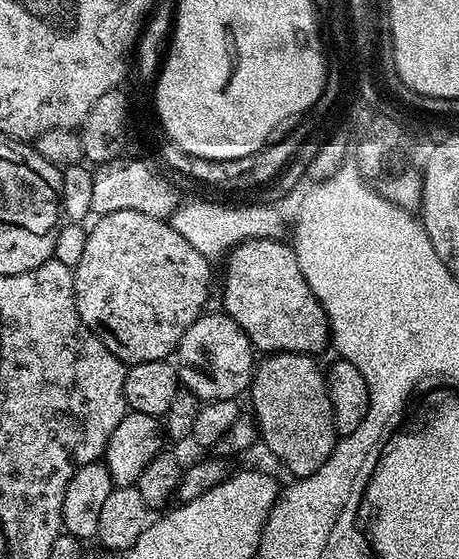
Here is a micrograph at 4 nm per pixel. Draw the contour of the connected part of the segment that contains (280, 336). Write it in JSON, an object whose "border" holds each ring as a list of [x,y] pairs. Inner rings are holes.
{"border":[[[247,239],[230,251],[228,268],[224,271],[224,307],[223,310],[246,333],[253,348],[260,353],[293,351],[299,355],[319,356],[319,351],[329,346],[330,332],[328,318],[322,305],[314,297],[310,285],[298,269],[298,257],[287,242],[279,239]]]}

